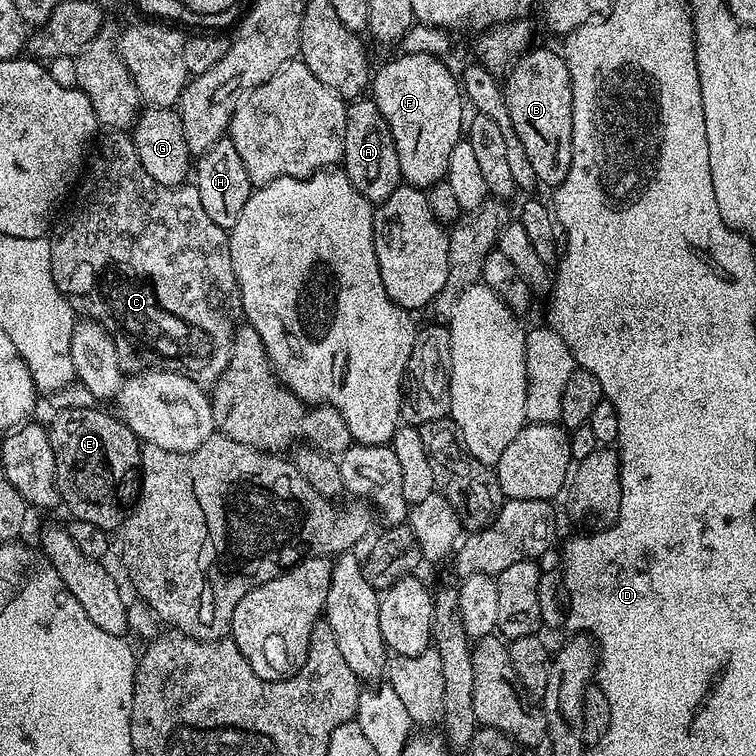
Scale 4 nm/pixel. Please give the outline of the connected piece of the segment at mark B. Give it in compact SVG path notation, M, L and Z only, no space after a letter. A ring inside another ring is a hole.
M536 48L526 53L509 70L508 81L505 79L502 87L504 101L510 110L510 122L514 122L514 130L522 141L522 150L526 150L526 158L530 158L530 166L534 166L537 181L549 186L562 183L566 174L570 174L572 161L572 83L563 55L559 51L551 52L548 48Z

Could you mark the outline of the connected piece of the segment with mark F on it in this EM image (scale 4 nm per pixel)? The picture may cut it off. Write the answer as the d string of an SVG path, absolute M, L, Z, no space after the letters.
M404 52L393 60L388 60L380 69L375 69L370 80L370 98L382 110L382 118L390 126L394 146L398 150L398 166L403 183L425 190L443 181L448 175L450 150L462 139L462 129L466 124L466 100L462 95L457 73L451 72L443 64L439 55L431 56L425 52Z

